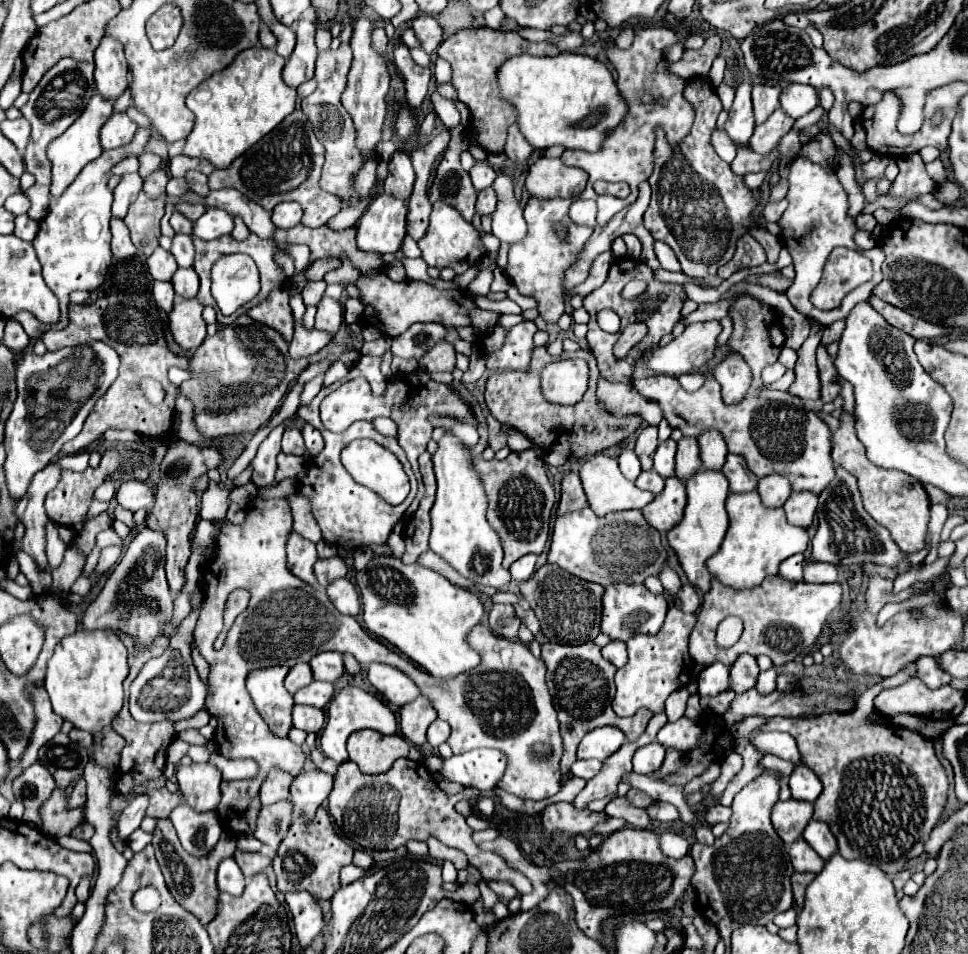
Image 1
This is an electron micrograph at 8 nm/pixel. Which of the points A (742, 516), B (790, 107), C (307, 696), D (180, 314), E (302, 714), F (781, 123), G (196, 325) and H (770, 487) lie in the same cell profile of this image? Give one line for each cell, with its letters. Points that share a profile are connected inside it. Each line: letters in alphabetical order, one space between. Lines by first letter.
A
B
C
D G
E
F
H

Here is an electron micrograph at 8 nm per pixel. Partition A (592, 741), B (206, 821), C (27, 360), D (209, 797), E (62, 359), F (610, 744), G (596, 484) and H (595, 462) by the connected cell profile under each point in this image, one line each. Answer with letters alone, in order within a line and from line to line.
A F
B
C E
D
G H

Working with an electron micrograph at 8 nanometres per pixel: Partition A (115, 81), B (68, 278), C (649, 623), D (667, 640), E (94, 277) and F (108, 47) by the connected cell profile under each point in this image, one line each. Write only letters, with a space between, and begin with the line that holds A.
A F
B E
C
D

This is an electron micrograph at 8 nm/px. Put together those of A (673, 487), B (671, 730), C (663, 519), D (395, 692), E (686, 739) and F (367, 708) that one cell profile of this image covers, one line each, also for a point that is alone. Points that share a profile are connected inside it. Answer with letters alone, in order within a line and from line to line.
A C
B E
D
F

